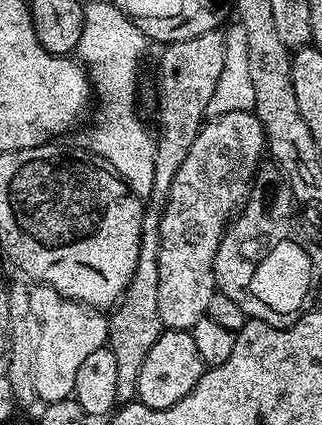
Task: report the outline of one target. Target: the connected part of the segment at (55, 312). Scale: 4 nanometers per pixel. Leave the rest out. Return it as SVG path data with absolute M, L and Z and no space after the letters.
M30 287L30 317L38 322L38 343L34 348L34 380L36 393L43 404L69 399L74 394L76 373L80 365L96 349L107 346L110 324L99 308L89 307L74 299L65 299L56 289Z

